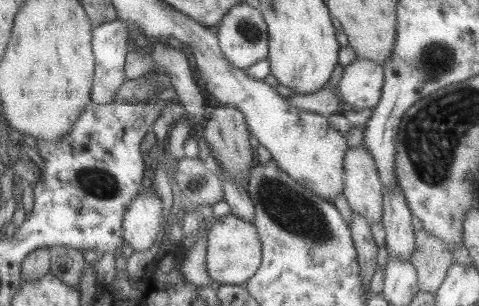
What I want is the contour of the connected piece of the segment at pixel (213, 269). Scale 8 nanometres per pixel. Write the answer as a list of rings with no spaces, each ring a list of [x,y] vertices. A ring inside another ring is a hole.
[[[231,214],[220,217],[212,221],[207,239],[206,271],[208,277],[216,283],[244,285],[260,266],[262,245],[253,223],[247,223]]]

